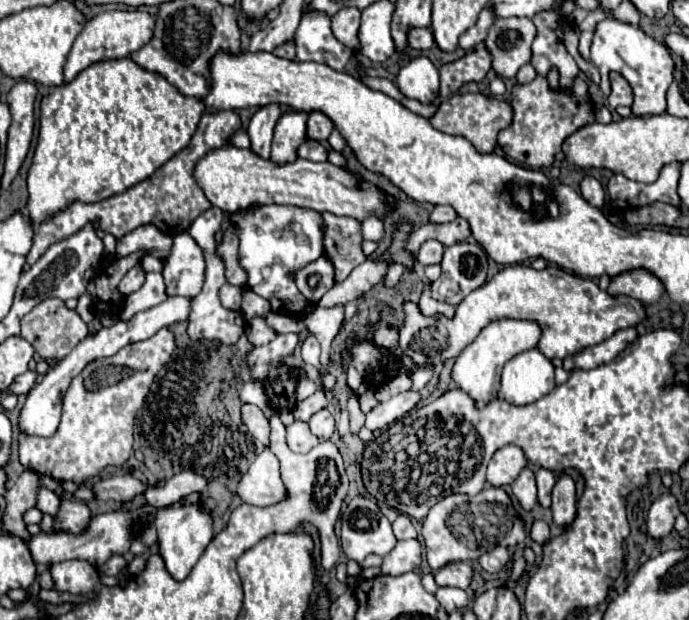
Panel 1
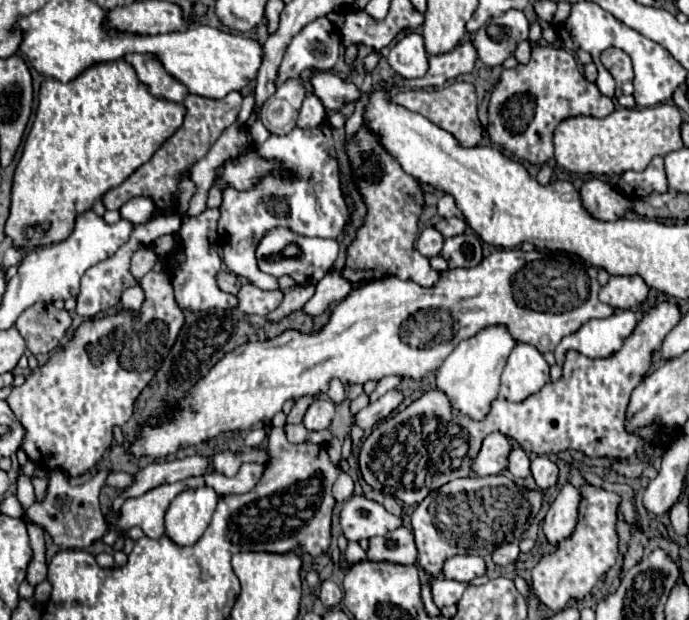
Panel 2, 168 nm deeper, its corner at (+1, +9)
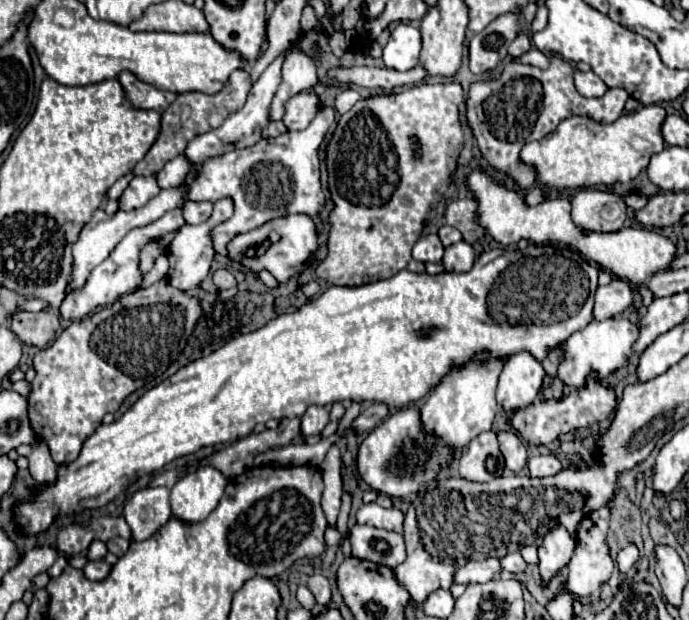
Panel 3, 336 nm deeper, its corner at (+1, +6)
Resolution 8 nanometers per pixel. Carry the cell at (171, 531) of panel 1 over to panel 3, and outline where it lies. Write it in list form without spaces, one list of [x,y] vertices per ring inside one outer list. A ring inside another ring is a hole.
[[[204,465],[192,473],[186,473],[170,489],[172,515],[188,523],[206,519],[206,515],[214,511],[220,497],[224,495],[226,483],[228,479],[224,473],[212,465]]]

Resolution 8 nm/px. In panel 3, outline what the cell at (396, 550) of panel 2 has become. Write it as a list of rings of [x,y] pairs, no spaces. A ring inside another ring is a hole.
[[[354,525],[348,533],[352,545],[352,557],[380,563],[386,567],[396,567],[406,559],[406,547],[402,535],[386,529],[370,529]]]

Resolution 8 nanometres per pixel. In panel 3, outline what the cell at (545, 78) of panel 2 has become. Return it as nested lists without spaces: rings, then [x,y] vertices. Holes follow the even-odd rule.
[[[552,57],[552,65],[548,71],[510,61],[504,67],[500,79],[478,81],[468,87],[466,119],[472,135],[478,141],[482,157],[496,171],[510,175],[514,183],[522,189],[532,189],[536,185],[534,171],[522,165],[518,159],[518,151],[524,143],[542,139],[544,135],[554,131],[562,119],[572,115],[590,117],[598,123],[612,123],[624,111],[624,103],[628,99],[628,93],[624,89],[608,89],[606,95],[600,99],[586,99],[578,95],[572,75],[572,65],[562,57]],[[526,79],[530,83],[526,83]]]

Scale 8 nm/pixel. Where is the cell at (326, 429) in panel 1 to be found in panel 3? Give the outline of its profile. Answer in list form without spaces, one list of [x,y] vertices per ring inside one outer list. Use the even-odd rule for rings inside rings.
[[[310,405],[306,409],[306,413],[302,415],[302,433],[308,435],[318,435],[330,421],[330,411],[328,407],[318,407],[318,405]]]

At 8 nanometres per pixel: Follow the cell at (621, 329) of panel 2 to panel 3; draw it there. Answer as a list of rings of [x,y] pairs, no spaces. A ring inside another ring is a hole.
[[[622,315],[606,321],[590,321],[584,329],[576,331],[564,341],[566,359],[562,361],[562,367],[558,371],[562,383],[566,383],[568,387],[582,387],[588,383],[590,373],[596,373],[598,379],[606,379],[608,375],[628,365],[628,359],[632,357],[632,345],[636,343],[636,339],[638,327]]]

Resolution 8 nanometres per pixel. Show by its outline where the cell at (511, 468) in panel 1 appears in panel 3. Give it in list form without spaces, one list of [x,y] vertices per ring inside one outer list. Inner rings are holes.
[[[494,431],[476,435],[458,461],[458,473],[468,481],[492,481],[502,473],[502,453]]]

